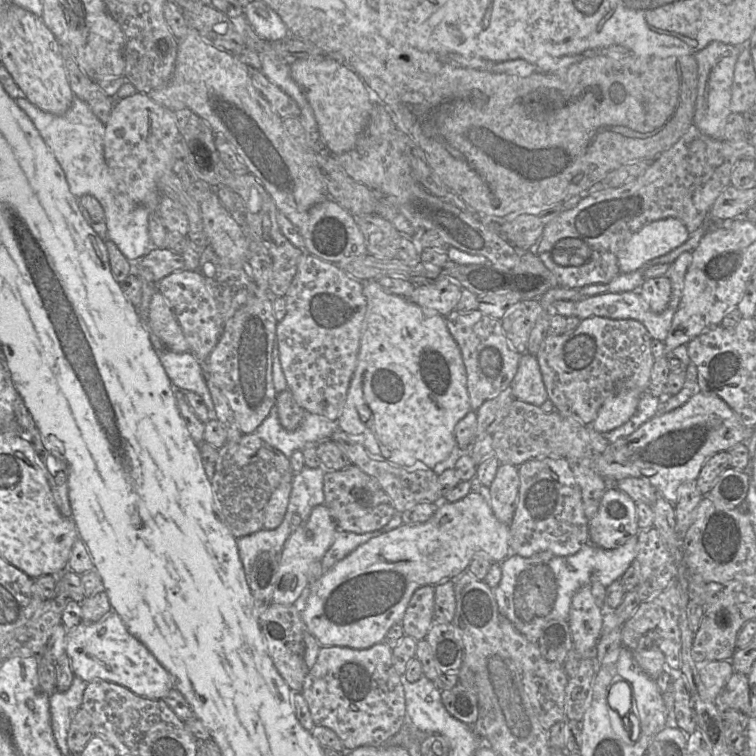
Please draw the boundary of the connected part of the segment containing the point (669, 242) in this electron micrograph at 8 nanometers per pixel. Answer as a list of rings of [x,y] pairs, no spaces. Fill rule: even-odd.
[[[665,218],[644,225],[617,254],[620,273],[631,273],[654,258],[681,246],[689,238],[685,225],[676,218]]]

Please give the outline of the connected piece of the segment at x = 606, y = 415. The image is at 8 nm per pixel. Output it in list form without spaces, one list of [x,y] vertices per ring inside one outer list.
[[[631,389],[607,399],[590,426],[599,433],[607,433],[626,423],[635,413],[642,391]]]

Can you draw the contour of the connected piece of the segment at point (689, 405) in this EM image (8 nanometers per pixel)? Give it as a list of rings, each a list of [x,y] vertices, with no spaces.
[[[696,391],[682,406],[667,413],[656,414],[632,434],[610,443],[602,453],[596,455],[596,470],[605,479],[606,489],[610,483],[623,478],[643,478],[655,488],[658,495],[675,505],[678,487],[686,481],[696,481],[702,466],[710,457],[742,443],[744,429],[739,416],[725,401],[718,396]]]

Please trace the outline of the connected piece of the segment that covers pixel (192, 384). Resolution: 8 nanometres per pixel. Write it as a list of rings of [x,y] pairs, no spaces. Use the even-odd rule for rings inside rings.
[[[158,351],[158,357],[176,390],[194,392],[204,401],[210,418],[214,417],[214,404],[204,378],[202,363],[190,352]]]

